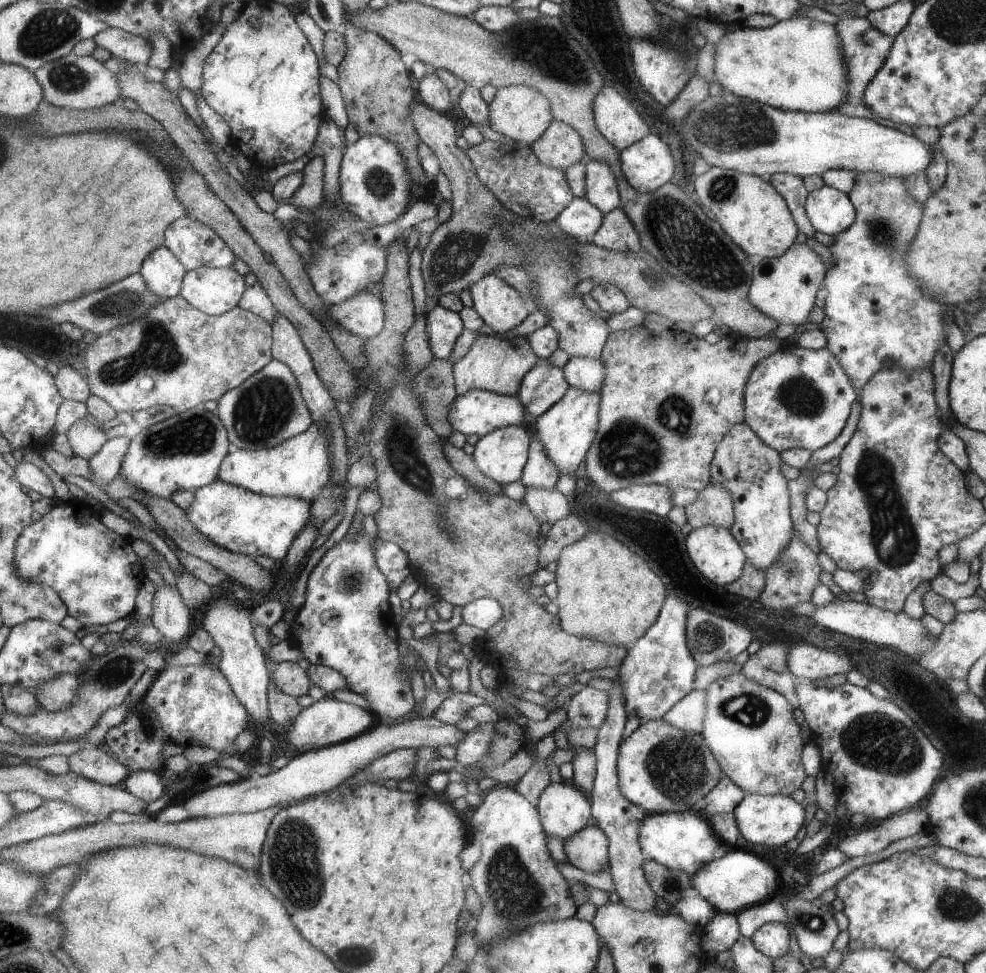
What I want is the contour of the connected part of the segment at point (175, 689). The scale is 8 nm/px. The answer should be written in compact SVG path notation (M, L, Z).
M211 665L167 666L157 673L143 700L159 715L167 741L183 748L208 746L216 750L221 759L239 754L231 746L235 738L251 726L250 714L229 679L221 669Z

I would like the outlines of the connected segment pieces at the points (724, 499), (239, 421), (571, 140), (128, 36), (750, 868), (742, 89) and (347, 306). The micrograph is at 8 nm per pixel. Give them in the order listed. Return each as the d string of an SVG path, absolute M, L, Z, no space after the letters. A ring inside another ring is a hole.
M708 483L697 491L696 499L684 506L686 522L692 529L713 525L728 529L732 526L735 513L732 507L732 496L721 487Z
M275 358L240 387L226 392L217 401L216 412L228 428L230 441L239 449L250 451L279 447L314 423L296 373L285 361Z
M554 120L531 146L541 164L562 171L585 159L580 133L561 121Z
M109 27L93 39L98 46L122 59L146 65L151 58L151 44L146 38L117 27Z
M729 850L694 872L691 875L691 888L715 910L736 914L747 906L776 897L775 888L779 888L777 884L779 874L775 874L773 867L775 866L763 862L759 856L749 854L745 850Z
M807 17L777 21L773 26L761 29L741 26L739 30L724 34L715 46L712 74L713 80L719 82L724 91L785 111L827 112L852 100L848 95L848 66L842 55L837 29L832 24Z
M367 291L327 310L328 315L339 321L342 327L366 340L377 336L386 323L384 302Z

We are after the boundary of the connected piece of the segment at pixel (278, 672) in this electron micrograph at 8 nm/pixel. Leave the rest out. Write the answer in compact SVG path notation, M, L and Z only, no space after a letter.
M285 661L277 664L273 674L274 684L279 686L283 692L295 698L307 694L311 684L313 684L309 673L296 662Z

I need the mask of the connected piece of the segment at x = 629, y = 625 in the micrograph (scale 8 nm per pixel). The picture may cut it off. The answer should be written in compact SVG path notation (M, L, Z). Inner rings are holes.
M589 530L581 540L564 546L556 561L554 582L558 591L554 601L560 627L566 633L628 648L656 622L666 586L621 542Z

